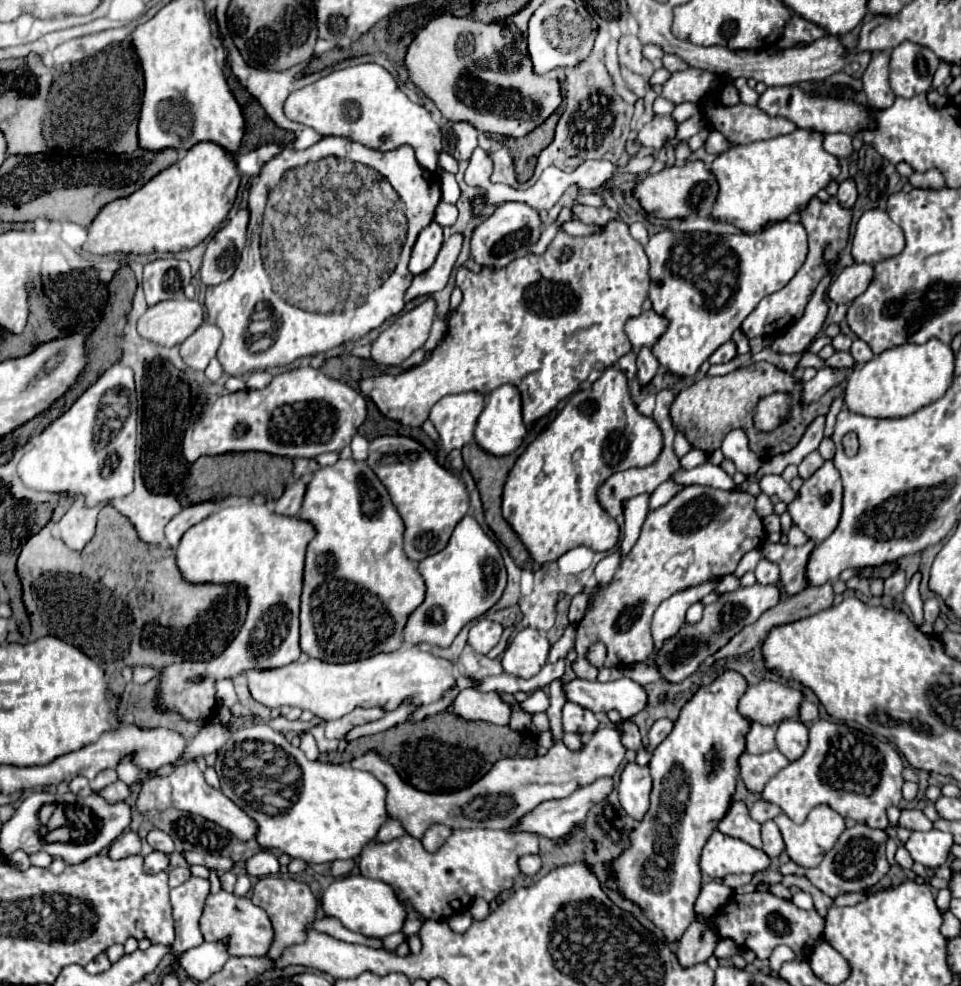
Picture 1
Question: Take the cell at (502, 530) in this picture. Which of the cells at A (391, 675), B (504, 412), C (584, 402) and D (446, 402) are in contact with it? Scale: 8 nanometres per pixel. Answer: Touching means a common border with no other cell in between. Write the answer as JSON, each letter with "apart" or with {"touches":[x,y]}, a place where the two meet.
{"A":"apart","B":{"touches":[488,451]},"C":{"touches":[508,522]},"D":{"touches":[466,444]}}

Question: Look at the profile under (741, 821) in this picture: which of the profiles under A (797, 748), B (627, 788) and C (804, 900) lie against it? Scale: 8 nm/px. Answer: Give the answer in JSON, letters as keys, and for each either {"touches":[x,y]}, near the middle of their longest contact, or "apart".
{"A":"apart","B":"apart","C":"apart"}

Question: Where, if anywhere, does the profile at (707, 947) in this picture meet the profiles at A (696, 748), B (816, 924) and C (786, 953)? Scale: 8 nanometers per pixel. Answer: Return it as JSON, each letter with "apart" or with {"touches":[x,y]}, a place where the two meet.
{"A":{"touches":[686,928]},"B":{"touches":[715,926]},"C":"apart"}

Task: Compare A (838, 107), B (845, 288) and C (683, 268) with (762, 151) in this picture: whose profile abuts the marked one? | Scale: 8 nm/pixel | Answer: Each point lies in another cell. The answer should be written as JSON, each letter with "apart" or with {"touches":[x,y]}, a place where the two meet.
{"A":{"touches":[811,128]},"B":"apart","C":{"touches":[752,232]}}

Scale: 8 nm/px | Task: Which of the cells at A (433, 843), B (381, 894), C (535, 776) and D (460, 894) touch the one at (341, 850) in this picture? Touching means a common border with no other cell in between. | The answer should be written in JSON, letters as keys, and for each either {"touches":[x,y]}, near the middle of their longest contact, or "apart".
{"A":"apart","B":"apart","C":{"touches":[377,780]},"D":{"touches":[363,847]}}

